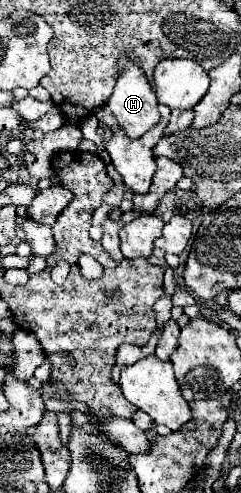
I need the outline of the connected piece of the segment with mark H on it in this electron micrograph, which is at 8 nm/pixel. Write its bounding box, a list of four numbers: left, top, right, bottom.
[107,58,161,138]

